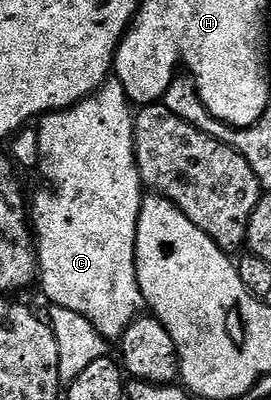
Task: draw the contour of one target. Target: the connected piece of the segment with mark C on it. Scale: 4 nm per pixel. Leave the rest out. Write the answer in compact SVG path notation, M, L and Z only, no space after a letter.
M109 78L98 90L89 97L82 99L76 105L65 107L62 111L49 112L37 120L36 128L39 135L39 161L37 170L42 170L42 179L45 182L54 181L58 187L58 195L42 195L38 201L38 226L33 228L34 242L38 253L38 269L40 272L40 287L51 300L53 306L72 309L72 313L80 313L80 317L88 317L101 335L108 341L121 340L122 335L132 325L134 320L143 314L144 304L140 285L136 281L136 261L134 260L134 246L136 245L136 225L140 217L140 209L144 198L142 178L138 172L138 162L134 156L134 116L130 98L124 93L124 85L116 78Z

